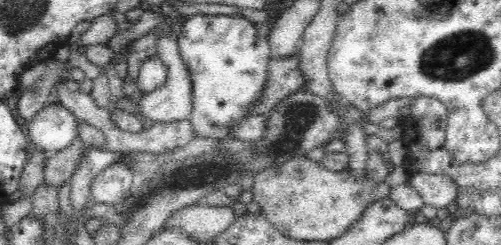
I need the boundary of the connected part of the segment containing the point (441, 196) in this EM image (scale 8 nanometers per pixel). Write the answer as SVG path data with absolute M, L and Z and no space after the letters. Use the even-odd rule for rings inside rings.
M417 173L410 175L408 183L421 195L423 204L436 209L446 208L457 196L453 179L443 174Z

